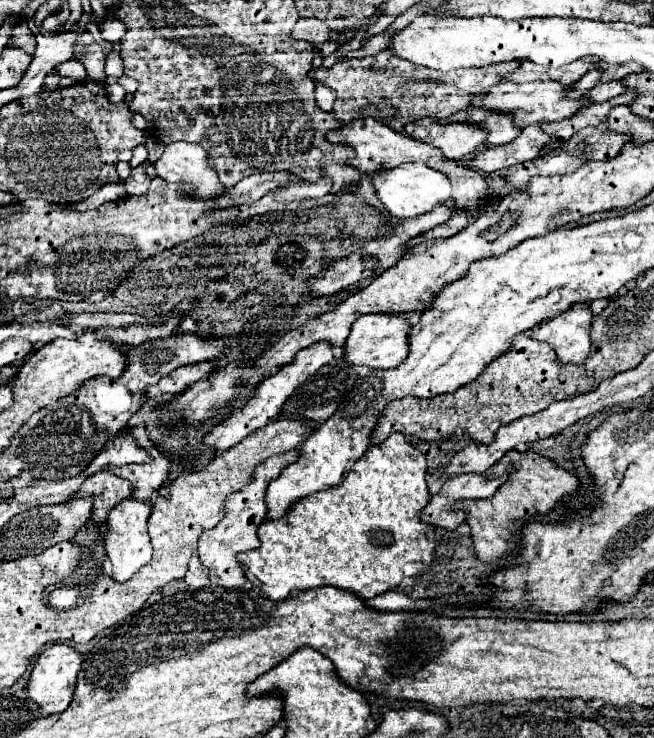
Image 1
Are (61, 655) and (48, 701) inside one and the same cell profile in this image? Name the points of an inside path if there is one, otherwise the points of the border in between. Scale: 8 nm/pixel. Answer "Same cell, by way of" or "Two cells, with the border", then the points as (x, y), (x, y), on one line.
Same cell, by way of (49, 687)

